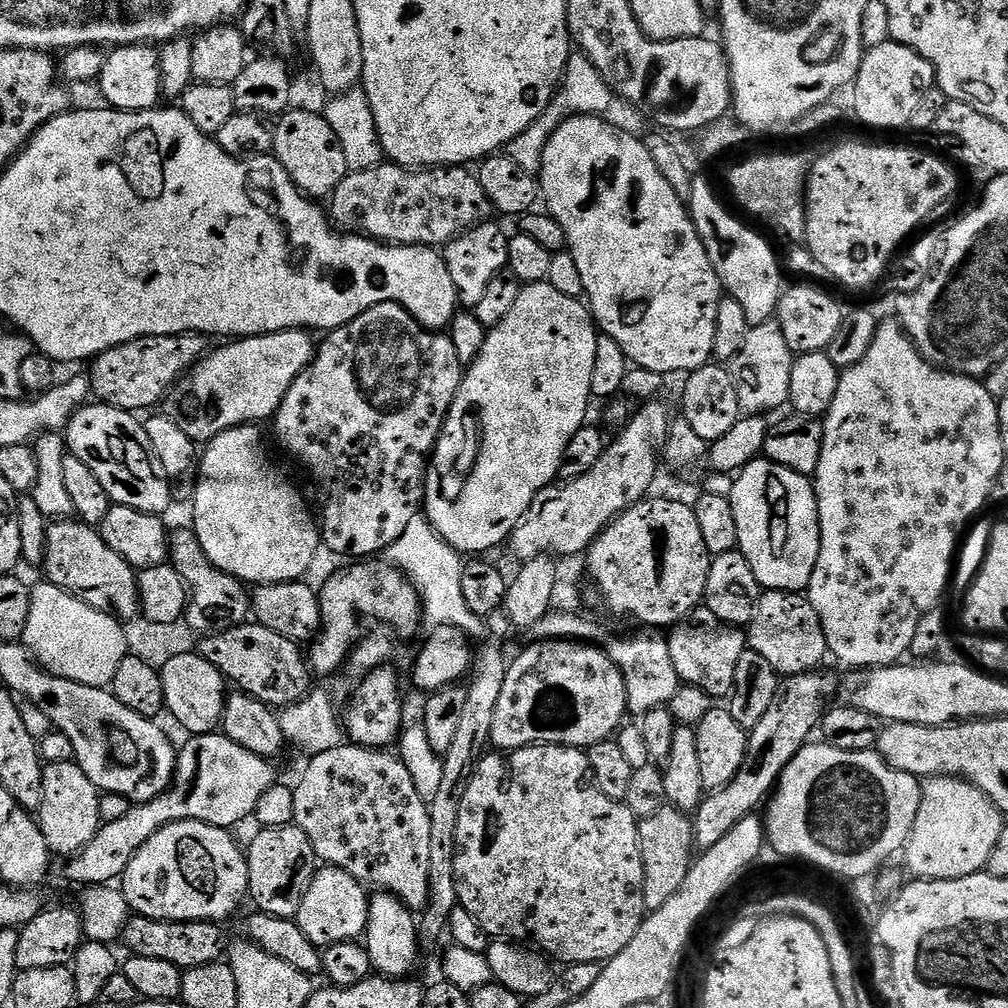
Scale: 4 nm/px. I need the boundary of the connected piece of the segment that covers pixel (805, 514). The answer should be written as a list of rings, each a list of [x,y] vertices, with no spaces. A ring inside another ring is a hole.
[[[757,458],[749,462],[745,468],[740,469],[736,480],[732,484],[730,499],[734,510],[734,522],[738,522],[738,550],[750,562],[750,570],[754,570],[754,578],[758,578],[761,589],[769,592],[799,592],[803,593],[810,582],[810,574],[814,574],[814,566],[818,562],[818,550],[820,549],[820,519],[818,518],[818,506],[816,505],[816,489],[813,481],[807,476],[798,474],[786,466],[773,464],[767,458]]]

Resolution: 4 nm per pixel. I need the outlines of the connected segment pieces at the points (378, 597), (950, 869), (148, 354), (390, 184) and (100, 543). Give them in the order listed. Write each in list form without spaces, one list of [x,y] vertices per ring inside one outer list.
[[[368,558],[363,562],[352,562],[349,564],[352,564],[349,568],[344,568],[341,572],[334,573],[325,582],[324,589],[321,587],[318,592],[321,626],[319,632],[316,633],[311,641],[310,647],[312,649],[307,649],[306,652],[306,659],[311,671],[317,677],[332,676],[339,668],[341,671],[345,667],[346,661],[351,656],[353,647],[361,635],[360,616],[369,616],[372,620],[385,620],[386,623],[393,624],[404,636],[414,635],[420,628],[420,620],[422,624],[422,601],[420,595],[416,593],[416,587],[408,581],[408,577],[399,568],[380,558]]]
[[[929,776],[923,781],[920,790],[918,818],[910,830],[910,838],[902,849],[904,864],[917,880],[957,880],[981,871],[987,865],[998,834],[1006,827],[1005,813],[999,812],[982,790],[978,790],[959,776]]]
[[[199,334],[186,336],[147,336],[114,346],[90,361],[92,396],[99,403],[121,408],[124,412],[140,414],[143,408],[161,403],[168,393],[191,372],[192,367],[206,355],[205,337]]]
[[[381,162],[370,170],[349,172],[348,177],[331,194],[330,219],[337,229],[348,234],[368,236],[371,240],[386,244],[439,249],[441,246],[447,246],[462,233],[493,219],[494,209],[490,198],[486,198],[486,190],[482,190],[479,175],[475,171],[468,171],[472,170],[464,166],[413,170],[400,164]]]
[[[75,518],[57,520],[47,525],[45,554],[42,563],[47,583],[69,592],[74,598],[94,606],[94,610],[111,612],[121,622],[141,615],[140,595],[136,585],[137,569],[132,568],[100,537],[93,525],[81,524]]]

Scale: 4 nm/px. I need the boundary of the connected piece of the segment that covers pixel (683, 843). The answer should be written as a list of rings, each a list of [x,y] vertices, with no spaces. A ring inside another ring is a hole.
[[[666,806],[658,814],[639,821],[639,826],[642,866],[644,867],[644,881],[642,882],[644,907],[648,912],[653,912],[658,910],[658,906],[666,906],[666,902],[670,902],[670,898],[678,894],[682,882],[686,882],[686,874],[692,868],[694,863],[692,820],[685,813]]]

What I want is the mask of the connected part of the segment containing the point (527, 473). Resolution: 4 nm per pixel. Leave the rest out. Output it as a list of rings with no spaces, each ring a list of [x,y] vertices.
[[[547,282],[542,284],[525,284],[518,294],[518,302],[514,302],[510,314],[498,322],[498,326],[487,329],[488,337],[474,362],[467,365],[464,379],[460,381],[460,389],[454,398],[454,402],[448,411],[448,417],[440,431],[440,437],[436,443],[436,449],[432,451],[428,462],[428,472],[424,476],[424,502],[422,505],[423,515],[434,526],[439,536],[461,554],[481,554],[491,548],[500,548],[511,537],[512,531],[518,526],[518,522],[530,510],[530,502],[543,488],[548,487],[559,477],[562,458],[566,454],[566,446],[570,446],[570,438],[578,434],[578,430],[585,427],[588,416],[588,403],[594,400],[590,378],[594,371],[594,350],[598,329],[592,313],[583,299],[567,296]]]

